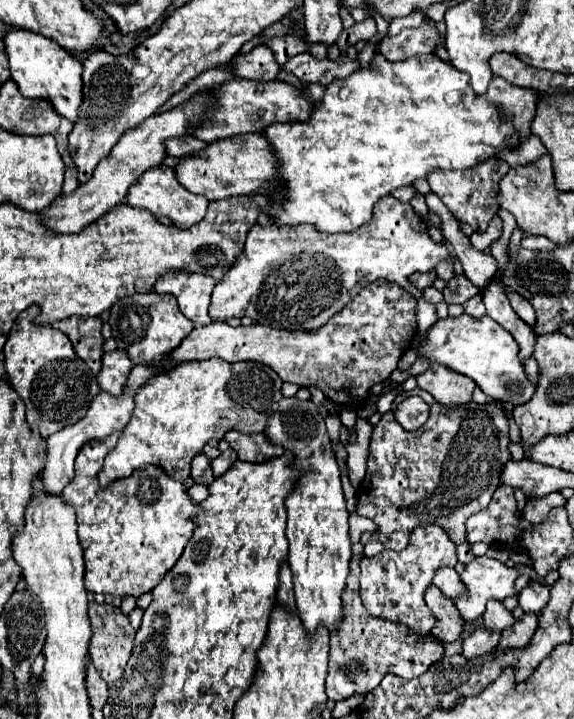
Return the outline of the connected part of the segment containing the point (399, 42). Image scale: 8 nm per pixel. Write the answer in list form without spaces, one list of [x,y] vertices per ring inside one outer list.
[[[423,23],[417,29],[403,29],[395,37],[385,37],[379,43],[379,53],[391,61],[403,61],[417,53],[433,53],[435,45],[443,43],[443,35],[435,29],[435,23]]]

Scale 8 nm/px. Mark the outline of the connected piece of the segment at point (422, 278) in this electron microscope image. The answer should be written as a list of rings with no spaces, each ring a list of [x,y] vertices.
[[[429,271],[429,273],[413,273],[413,275],[409,277],[409,281],[411,281],[413,287],[417,287],[419,291],[423,291],[423,289],[427,289],[427,287],[433,285],[433,281],[435,281],[435,271]]]

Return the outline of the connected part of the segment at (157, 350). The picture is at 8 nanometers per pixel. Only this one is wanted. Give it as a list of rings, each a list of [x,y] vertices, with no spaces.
[[[141,293],[121,299],[121,303],[113,305],[109,311],[109,325],[117,345],[127,351],[133,363],[159,361],[163,355],[173,351],[173,347],[177,347],[181,339],[187,337],[193,329],[193,323],[179,311],[177,299],[173,295],[161,293]]]

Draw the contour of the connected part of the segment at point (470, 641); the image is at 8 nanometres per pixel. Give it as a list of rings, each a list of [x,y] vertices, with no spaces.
[[[485,627],[475,629],[469,637],[463,639],[463,647],[461,647],[461,655],[467,659],[475,659],[481,657],[489,651],[493,651],[493,647],[497,645],[497,639],[501,637],[499,631],[489,631]]]

